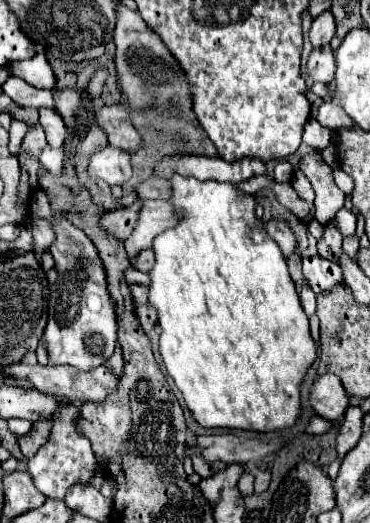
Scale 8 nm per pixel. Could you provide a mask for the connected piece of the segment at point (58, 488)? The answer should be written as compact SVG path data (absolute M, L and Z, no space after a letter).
M75 407L59 409L51 431L51 439L37 451L33 459L29 459L29 473L33 477L33 483L45 497L63 499L65 491L71 485L75 485L77 481L89 483L91 475L97 471L97 461L91 451L91 443L75 427L77 417L79 417L79 411L75 411Z

